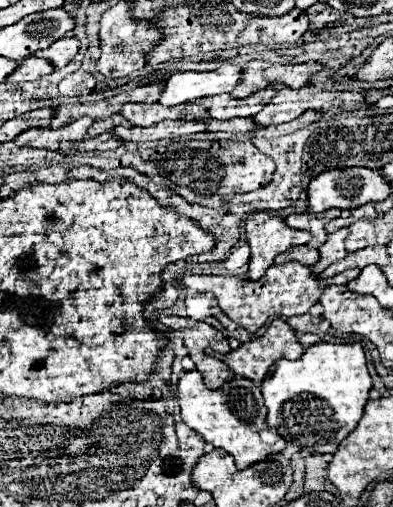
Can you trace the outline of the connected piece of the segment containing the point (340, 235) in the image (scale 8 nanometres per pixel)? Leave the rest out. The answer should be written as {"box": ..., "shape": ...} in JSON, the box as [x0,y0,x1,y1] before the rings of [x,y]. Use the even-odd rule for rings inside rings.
{"box":[311,229,349,275],"shape":[[[337,229],[335,233],[329,233],[329,235],[327,235],[327,241],[319,247],[321,259],[311,267],[311,271],[313,271],[315,275],[323,273],[325,267],[329,267],[329,265],[335,263],[335,261],[341,261],[341,259],[347,255],[345,245],[343,245],[343,241],[345,241],[347,235],[349,235],[349,229]]]}

